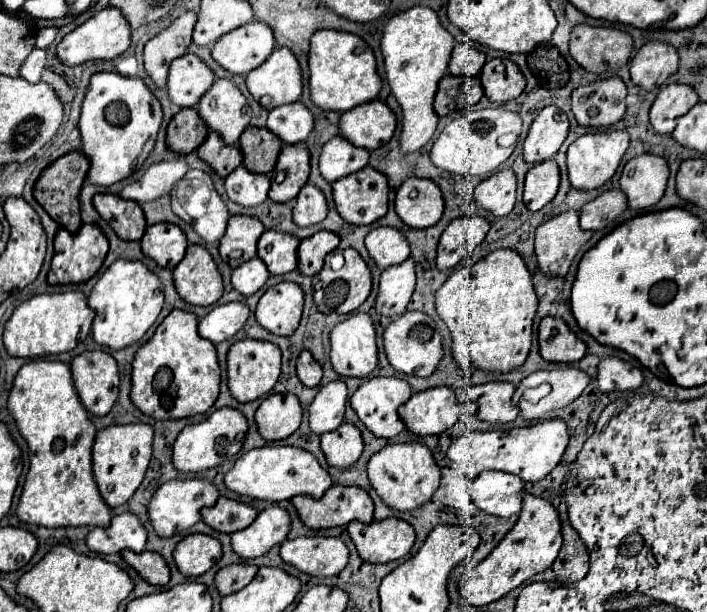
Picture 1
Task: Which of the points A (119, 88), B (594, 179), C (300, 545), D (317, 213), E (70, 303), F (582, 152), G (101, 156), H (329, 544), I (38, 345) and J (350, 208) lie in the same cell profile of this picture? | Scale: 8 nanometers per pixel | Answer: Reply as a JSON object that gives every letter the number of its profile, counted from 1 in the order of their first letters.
{"A":1,"B":2,"C":3,"D":4,"E":5,"F":2,"G":1,"H":3,"I":5,"J":6}

